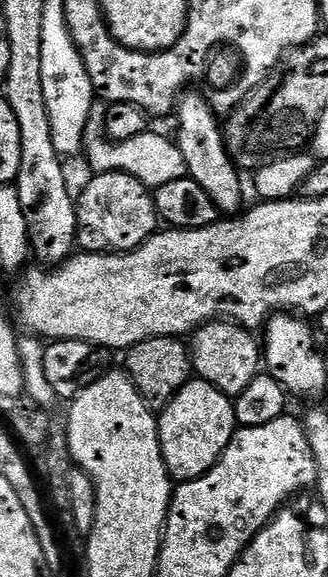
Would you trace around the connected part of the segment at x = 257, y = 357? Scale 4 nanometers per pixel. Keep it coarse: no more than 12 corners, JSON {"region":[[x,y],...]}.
{"region":[[230,321],[189,339],[194,374],[239,395],[261,371],[261,343]]}

